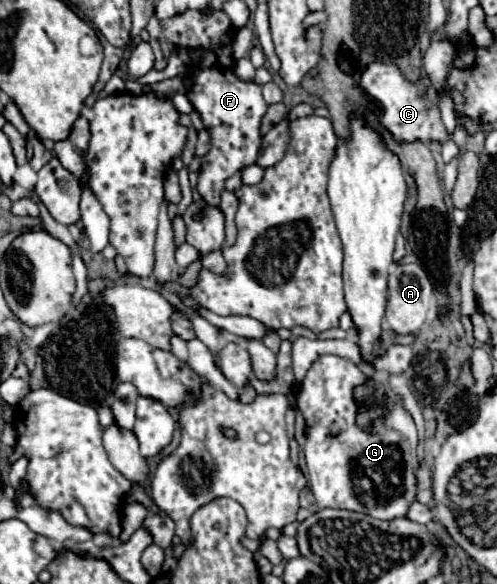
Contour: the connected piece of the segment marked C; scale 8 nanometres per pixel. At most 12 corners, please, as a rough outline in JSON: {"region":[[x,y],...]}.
{"region":[[371,64],[361,88],[401,142],[449,138],[437,92]]}

